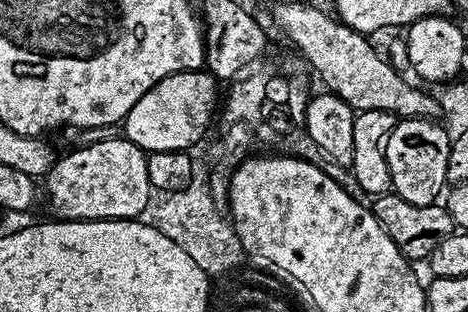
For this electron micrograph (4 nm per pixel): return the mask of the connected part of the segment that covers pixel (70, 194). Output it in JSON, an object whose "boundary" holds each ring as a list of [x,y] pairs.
{"boundary":[[[124,135],[93,141],[54,160],[43,185],[49,188],[52,216],[67,221],[123,221],[145,213],[151,186],[147,175],[147,153]]]}

